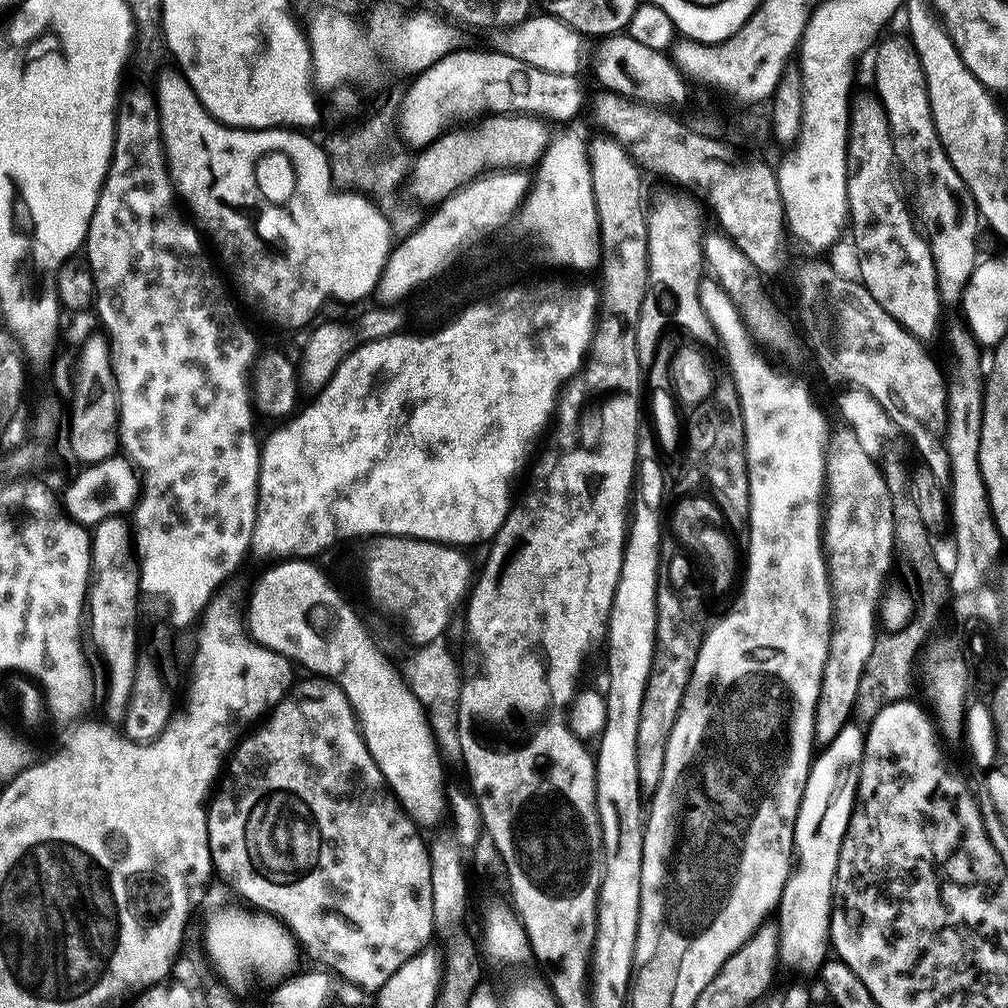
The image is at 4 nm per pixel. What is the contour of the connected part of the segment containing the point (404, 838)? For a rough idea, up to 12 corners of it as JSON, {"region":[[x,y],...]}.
{"region":[[335,679],[243,737],[212,867],[372,994],[429,845]]}

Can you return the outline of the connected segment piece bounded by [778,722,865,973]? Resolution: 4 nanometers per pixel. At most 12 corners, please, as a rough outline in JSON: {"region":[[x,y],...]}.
{"region":[[865,729],[815,757],[778,905],[778,960],[830,956],[832,889]]}

